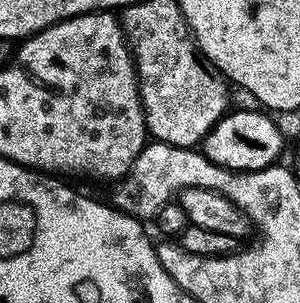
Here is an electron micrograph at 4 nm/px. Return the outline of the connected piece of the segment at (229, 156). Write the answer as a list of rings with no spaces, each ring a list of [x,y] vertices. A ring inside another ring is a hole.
[[[255,109],[228,112],[227,116],[221,118],[202,141],[202,153],[222,169],[229,169],[236,173],[261,171],[276,164],[282,158],[279,156],[283,153],[283,133],[279,130],[278,123],[274,121],[276,118],[270,112]]]

